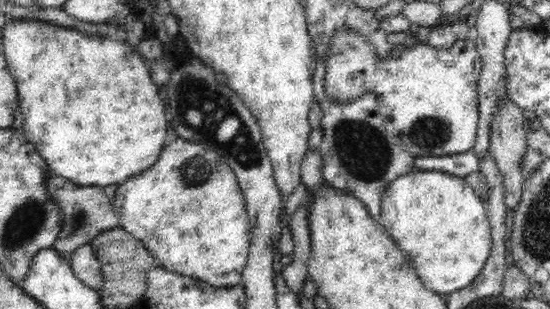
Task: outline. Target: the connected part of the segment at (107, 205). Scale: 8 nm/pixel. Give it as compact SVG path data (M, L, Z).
M54 172L46 178L48 188L48 198L61 208L62 225L56 241L52 247L68 258L81 245L89 244L98 234L103 231L119 227L120 214L115 210L112 199L109 199L103 187L81 186Z

